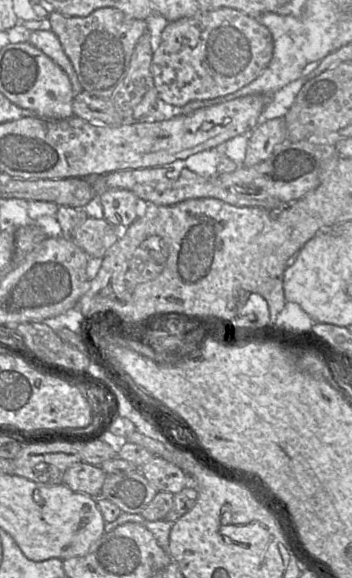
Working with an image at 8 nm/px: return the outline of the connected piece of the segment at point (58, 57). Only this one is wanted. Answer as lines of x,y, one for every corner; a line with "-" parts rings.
25,21
23,26
32,31
28,43
41,50
67,74
74,95
83,91
72,63
66,56
58,37
51,30
39,30
41,21

